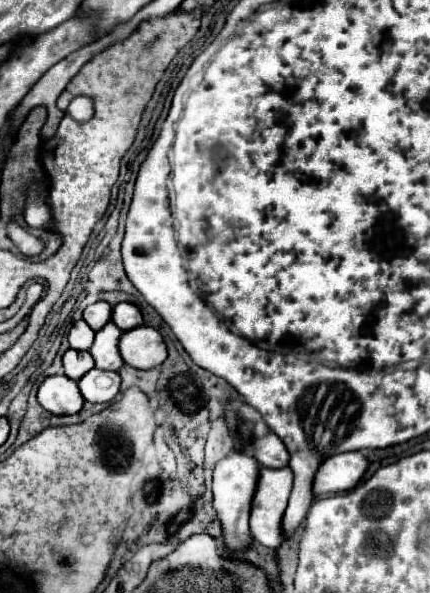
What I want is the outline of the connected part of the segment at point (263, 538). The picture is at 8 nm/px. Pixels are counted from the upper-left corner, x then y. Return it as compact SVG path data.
M261 468L257 492L251 508L251 536L267 548L279 548L287 536L281 530L281 518L293 490L293 472L289 468Z

